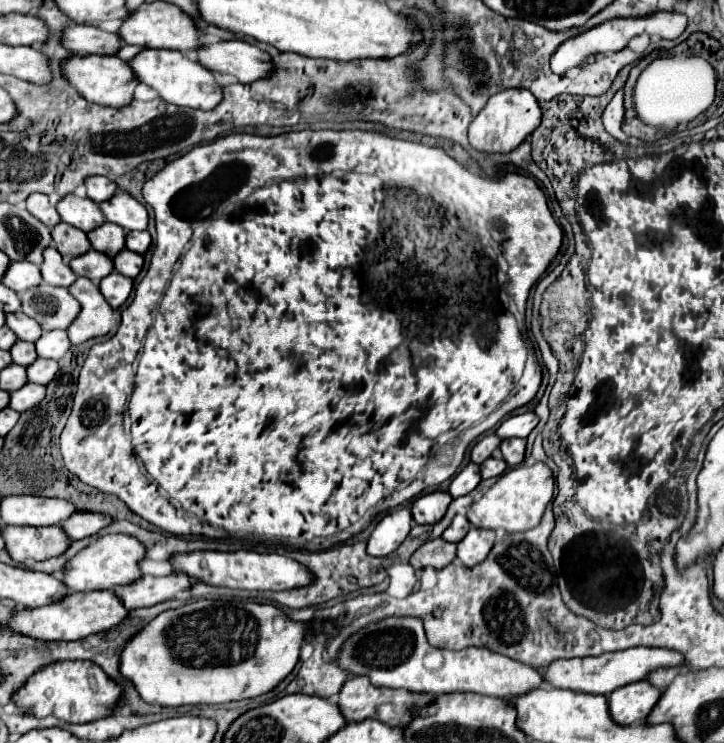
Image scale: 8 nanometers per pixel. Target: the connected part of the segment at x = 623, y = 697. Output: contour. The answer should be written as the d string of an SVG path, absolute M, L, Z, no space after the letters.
M635 681L609 695L611 717L619 723L641 723L661 697L661 689L649 681Z

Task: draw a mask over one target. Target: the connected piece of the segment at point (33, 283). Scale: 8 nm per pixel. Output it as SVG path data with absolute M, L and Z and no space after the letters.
M11 263L7 269L7 275L3 279L3 285L13 289L15 293L23 293L29 287L37 287L41 283L41 271L33 263Z

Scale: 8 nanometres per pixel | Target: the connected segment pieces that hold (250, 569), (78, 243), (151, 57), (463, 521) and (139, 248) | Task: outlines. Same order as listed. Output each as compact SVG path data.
M197 551L187 555L175 555L171 559L175 571L187 571L187 575L195 575L195 579L229 589L247 589L247 591L285 591L311 585L311 571L285 555L265 555L255 551L235 551L235 553L219 553L219 551Z
M59 223L53 231L53 245L57 247L57 251L65 257L65 259L73 259L77 255L83 255L91 249L91 243L87 239L87 235L83 231L79 231L77 227L71 227L69 223Z
M147 49L141 51L133 61L129 61L131 69L135 71L135 77L141 83L147 83L155 91L159 91L161 99L167 103L179 105L179 107L191 107L201 111L215 109L223 99L223 87L215 81L213 71L203 67L201 63L189 59L187 55L171 49Z
M455 515L455 519L449 525L449 529L443 533L443 539L445 541L451 541L451 543L459 543L467 535L469 529L471 529L469 519L465 515Z
M129 231L127 233L127 249L143 255L149 249L149 245L151 245L149 231Z

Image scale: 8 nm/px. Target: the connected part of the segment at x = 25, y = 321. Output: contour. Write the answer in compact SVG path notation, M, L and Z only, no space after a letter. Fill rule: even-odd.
M21 311L7 315L7 327L21 339L21 341L31 341L35 343L41 337L41 327L39 323L35 323L31 317L23 315Z

